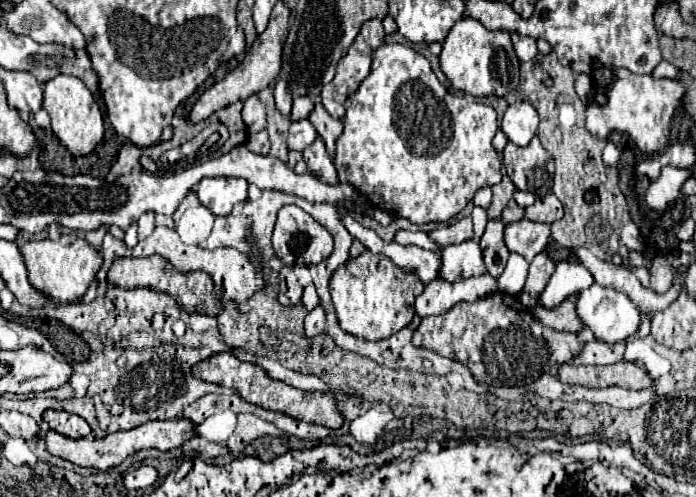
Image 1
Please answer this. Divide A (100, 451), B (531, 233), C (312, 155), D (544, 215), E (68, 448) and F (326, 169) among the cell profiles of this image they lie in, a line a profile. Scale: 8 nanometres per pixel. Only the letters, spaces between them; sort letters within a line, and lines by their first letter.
A E
B
C F
D

